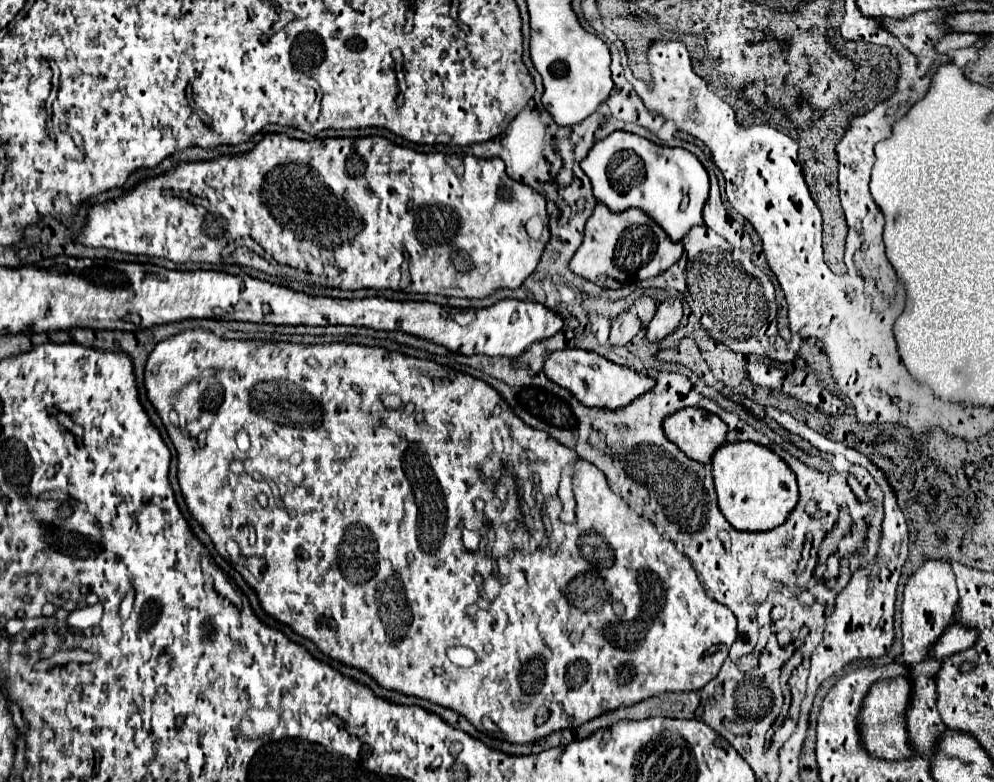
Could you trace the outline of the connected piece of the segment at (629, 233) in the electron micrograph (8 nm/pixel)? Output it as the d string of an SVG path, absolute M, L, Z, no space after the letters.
M597 204L595 212L585 224L583 244L573 254L569 268L573 274L603 286L627 286L637 280L653 278L673 266L683 254L681 242L671 242L663 228L653 222L645 212L629 208L623 212L611 212L605 204Z

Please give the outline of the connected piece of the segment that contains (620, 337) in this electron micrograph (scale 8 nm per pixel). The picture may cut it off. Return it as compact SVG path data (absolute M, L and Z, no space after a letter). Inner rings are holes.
M627 310L613 320L609 342L613 346L625 346L633 340L633 336L639 332L639 328L641 328L641 320L637 318L637 314L633 314L633 310Z

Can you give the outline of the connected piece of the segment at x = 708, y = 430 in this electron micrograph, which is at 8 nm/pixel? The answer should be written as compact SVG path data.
M683 408L663 420L665 436L689 458L709 462L713 452L725 442L725 422L701 408Z

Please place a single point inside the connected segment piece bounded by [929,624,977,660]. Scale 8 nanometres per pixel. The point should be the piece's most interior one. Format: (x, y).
(956, 638)

